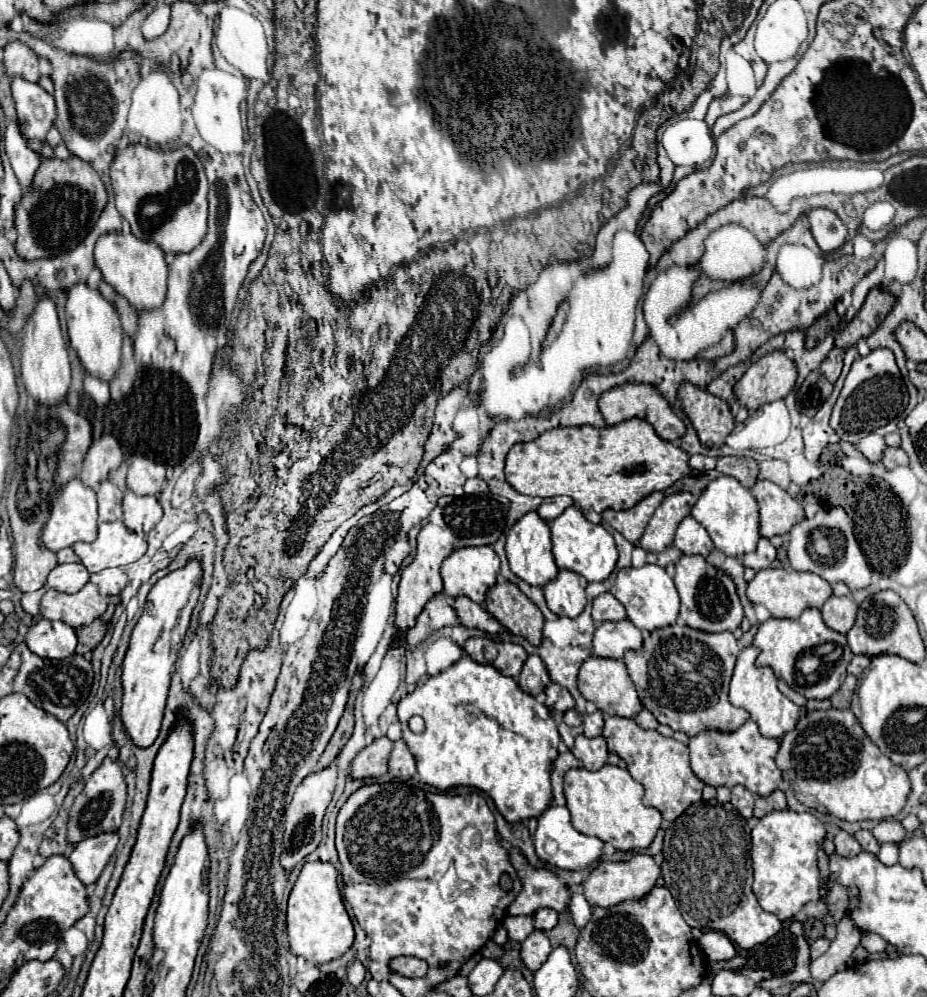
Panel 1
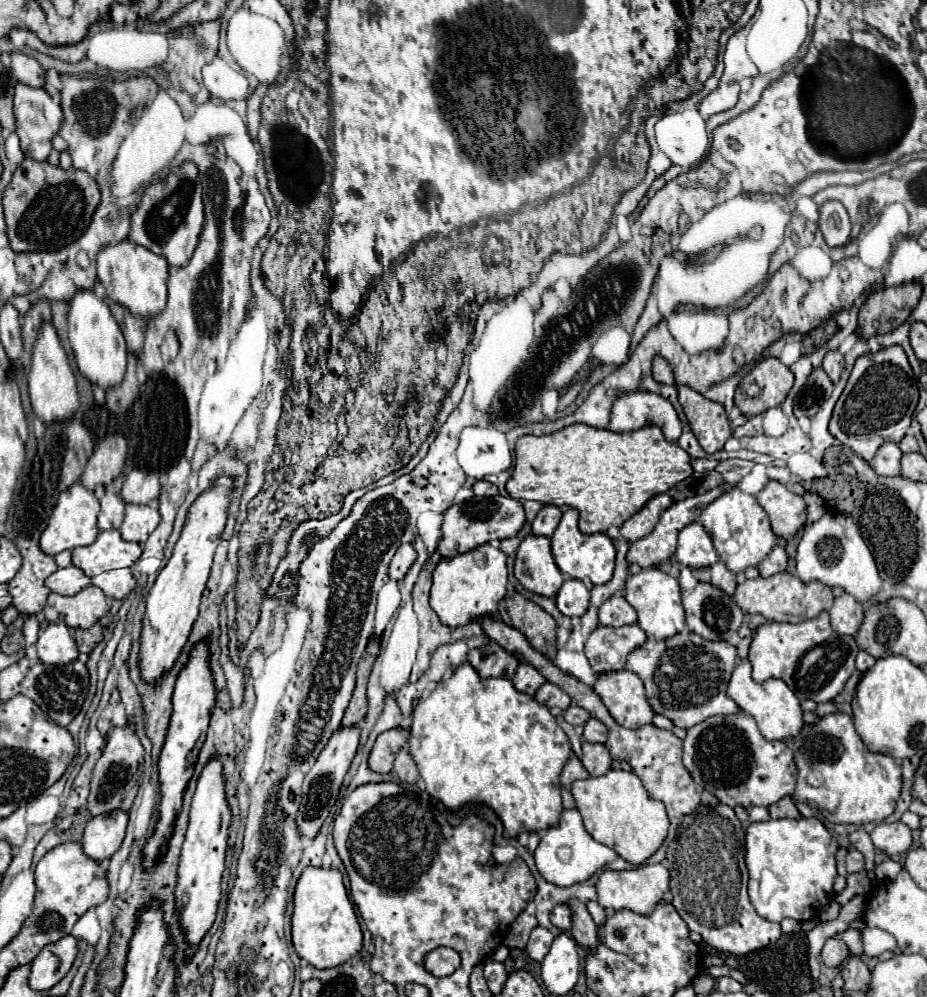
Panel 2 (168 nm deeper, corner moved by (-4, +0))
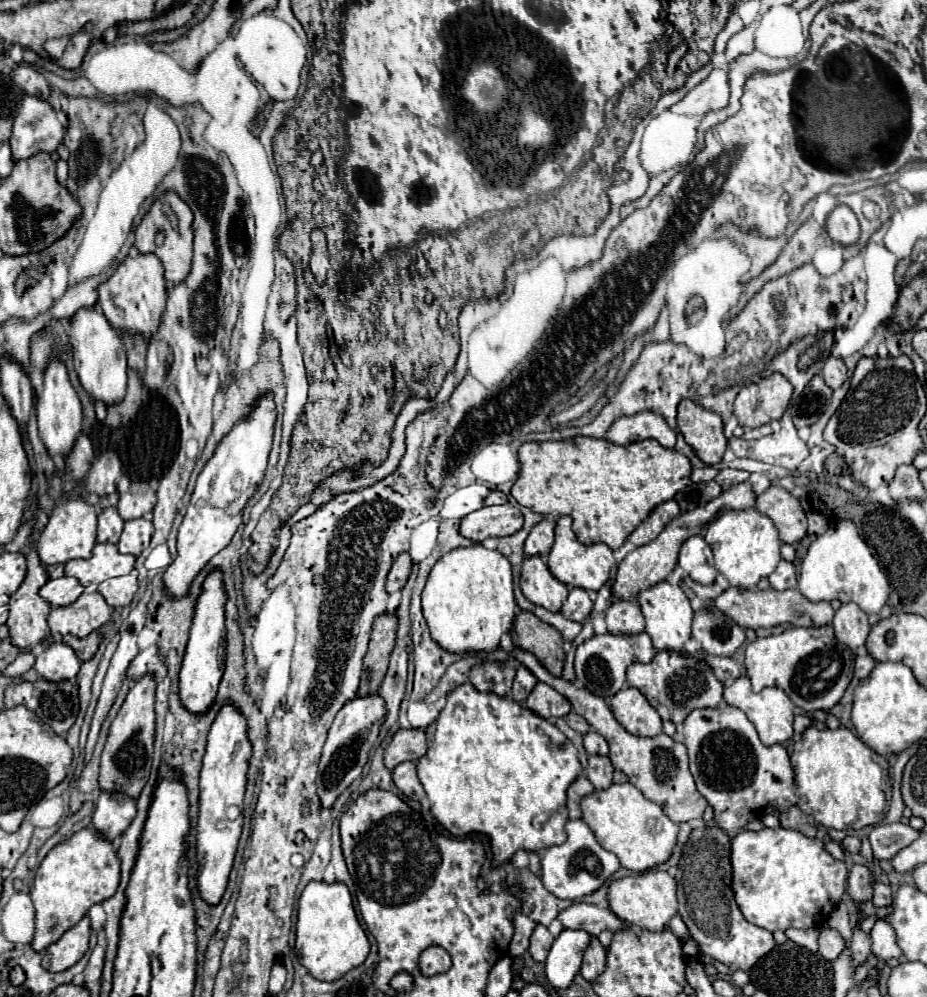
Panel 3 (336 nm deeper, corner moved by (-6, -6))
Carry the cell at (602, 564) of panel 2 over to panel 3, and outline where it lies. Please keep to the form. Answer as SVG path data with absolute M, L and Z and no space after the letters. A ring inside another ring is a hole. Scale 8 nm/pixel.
M562 516L556 522L556 540L552 544L552 550L548 554L548 568L550 572L564 582L570 590L572 588L584 588L584 590L600 590L608 578L610 578L610 570L616 566L616 560L612 556L612 550L606 544L582 544L578 542L578 538L572 532L572 520L570 516Z

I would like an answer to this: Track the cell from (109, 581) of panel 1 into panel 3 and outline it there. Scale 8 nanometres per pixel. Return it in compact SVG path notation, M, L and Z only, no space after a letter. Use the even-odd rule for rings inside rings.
M136 572L126 574L126 576L118 576L118 578L108 578L98 584L98 592L104 596L108 606L112 606L112 608L128 606L134 600L136 590L138 590Z

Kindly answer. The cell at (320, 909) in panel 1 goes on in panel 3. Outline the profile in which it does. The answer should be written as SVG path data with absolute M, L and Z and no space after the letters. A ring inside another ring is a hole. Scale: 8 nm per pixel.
M308 882L298 900L295 951L300 964L318 980L338 980L348 970L360 966L368 956L370 944L356 918L352 896L342 882Z

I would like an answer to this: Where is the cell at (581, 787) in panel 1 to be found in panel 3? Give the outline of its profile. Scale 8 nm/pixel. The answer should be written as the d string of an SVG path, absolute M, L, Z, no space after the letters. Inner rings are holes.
M630 782L612 784L606 790L596 790L582 798L582 820L594 832L598 844L614 852L620 864L634 872L650 870L666 862L676 844L678 824L674 824L658 804L644 798L644 794Z

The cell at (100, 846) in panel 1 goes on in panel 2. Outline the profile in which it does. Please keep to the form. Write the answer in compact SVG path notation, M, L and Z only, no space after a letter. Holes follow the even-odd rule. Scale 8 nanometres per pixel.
M112 810L108 814L90 818L82 838L84 852L98 862L110 858L124 840L126 824L128 824L128 812L124 810Z

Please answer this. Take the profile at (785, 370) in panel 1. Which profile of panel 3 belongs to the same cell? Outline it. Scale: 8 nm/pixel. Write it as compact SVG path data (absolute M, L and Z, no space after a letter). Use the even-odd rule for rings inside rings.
M778 372L744 386L734 402L734 414L740 426L762 426L778 420L788 408L792 384Z

